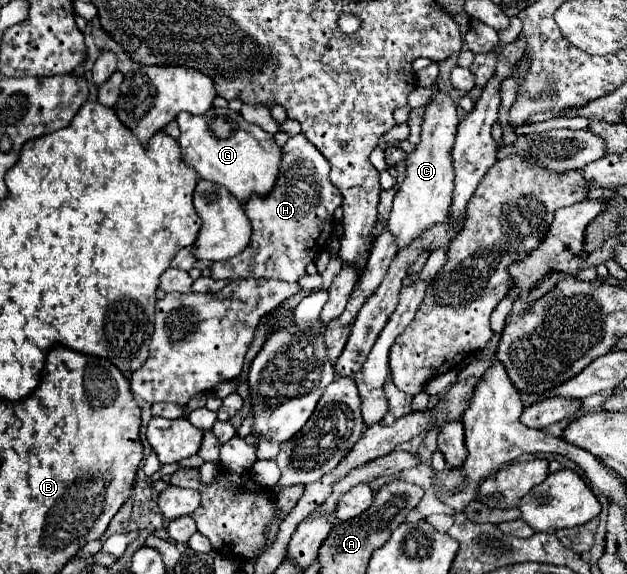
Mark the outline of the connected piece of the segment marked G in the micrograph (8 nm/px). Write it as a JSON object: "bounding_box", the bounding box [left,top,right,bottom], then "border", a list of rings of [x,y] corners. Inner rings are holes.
{"bounding_box":[178,108,282,204],"border":[[[210,108],[206,114],[202,116],[194,116],[188,112],[180,112],[178,114],[178,126],[180,126],[180,138],[178,144],[182,148],[182,162],[190,168],[194,168],[198,172],[198,176],[202,180],[214,182],[218,186],[224,186],[240,204],[248,202],[250,196],[268,196],[276,184],[278,172],[280,172],[280,162],[282,162],[282,148],[276,144],[274,136],[264,132],[260,126],[250,124],[242,118],[240,112],[232,112],[230,108]],[[214,120],[220,120],[224,132],[214,132],[214,128],[210,126]]]}

